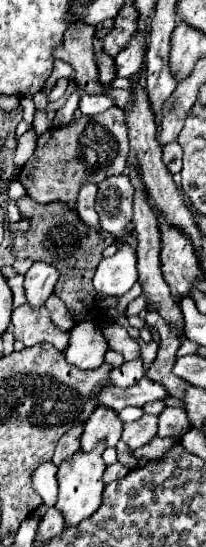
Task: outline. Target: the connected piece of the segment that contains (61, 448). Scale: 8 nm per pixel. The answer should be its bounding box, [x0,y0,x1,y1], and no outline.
[53,424,83,466]

